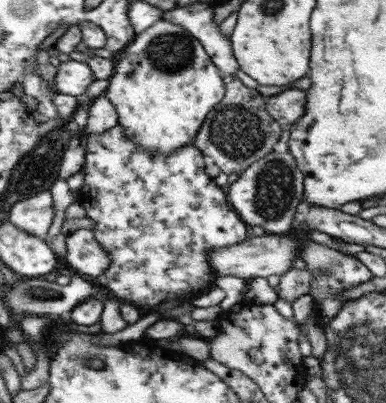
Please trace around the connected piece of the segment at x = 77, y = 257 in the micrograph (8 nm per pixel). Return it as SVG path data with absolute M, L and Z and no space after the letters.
M78 228L65 235L65 261L77 274L96 278L109 265L106 251L95 241L92 231Z

